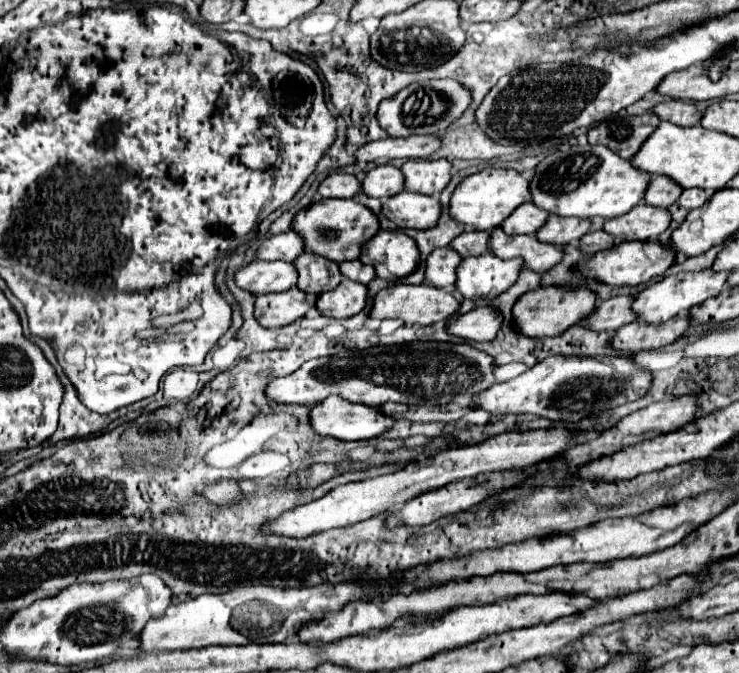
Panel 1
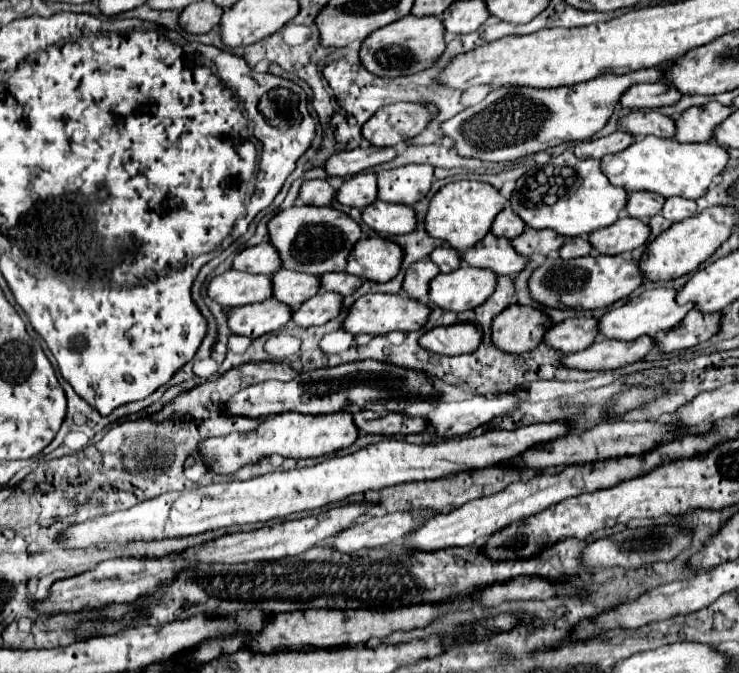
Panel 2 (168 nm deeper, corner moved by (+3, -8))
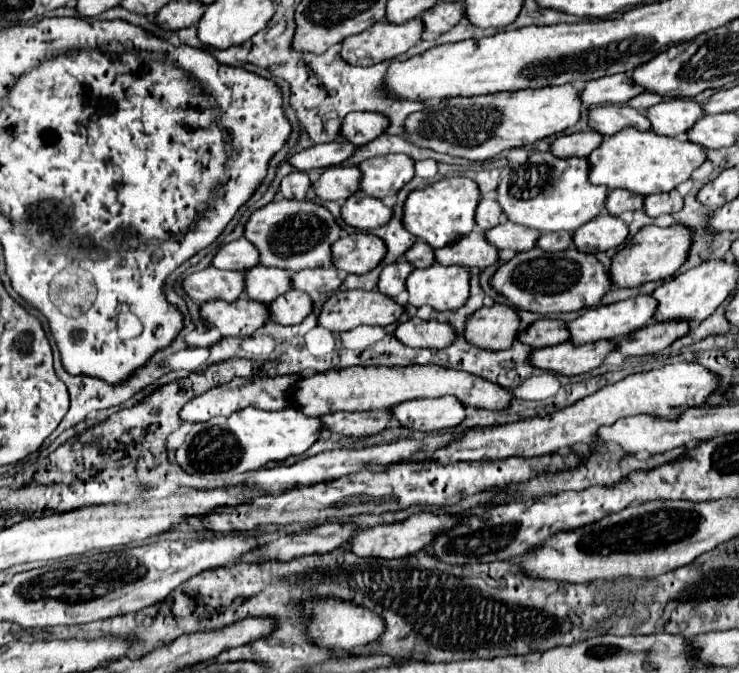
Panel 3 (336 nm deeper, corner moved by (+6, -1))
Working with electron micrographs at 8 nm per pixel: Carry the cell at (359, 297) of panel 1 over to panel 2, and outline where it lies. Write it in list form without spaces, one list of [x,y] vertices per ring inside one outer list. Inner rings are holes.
[[[319,291],[315,297],[307,299],[297,311],[293,311],[293,321],[299,327],[323,325],[339,315],[343,297],[331,291]]]

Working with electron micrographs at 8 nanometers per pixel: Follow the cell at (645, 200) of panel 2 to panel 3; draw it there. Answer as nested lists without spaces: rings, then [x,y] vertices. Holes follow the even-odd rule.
[[[610,190],[606,200],[606,210],[612,216],[620,216],[622,212],[644,208],[644,200],[646,200],[644,194],[636,194],[630,190]]]

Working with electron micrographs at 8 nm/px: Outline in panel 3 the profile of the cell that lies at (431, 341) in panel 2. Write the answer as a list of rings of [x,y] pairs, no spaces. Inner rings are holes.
[[[410,318],[408,322],[402,322],[396,332],[396,338],[412,348],[432,348],[432,350],[446,350],[456,340],[456,330],[450,322],[438,322],[438,320],[420,320]]]

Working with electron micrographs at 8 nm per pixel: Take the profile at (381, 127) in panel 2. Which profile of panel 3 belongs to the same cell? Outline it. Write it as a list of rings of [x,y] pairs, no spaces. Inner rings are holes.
[[[352,112],[344,118],[342,134],[354,146],[364,146],[388,130],[390,120],[380,112]]]

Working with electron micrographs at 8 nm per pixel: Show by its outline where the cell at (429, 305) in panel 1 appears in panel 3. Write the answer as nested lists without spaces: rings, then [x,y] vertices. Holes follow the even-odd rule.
[[[348,290],[348,292],[336,292],[326,300],[322,306],[322,312],[318,316],[318,324],[328,328],[330,332],[346,332],[356,326],[390,326],[404,314],[404,306],[396,304],[392,298],[384,296],[378,290],[366,292],[366,290]]]

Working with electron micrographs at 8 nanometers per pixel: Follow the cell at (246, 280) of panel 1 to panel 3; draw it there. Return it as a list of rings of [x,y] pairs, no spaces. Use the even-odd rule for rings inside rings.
[[[208,266],[204,270],[198,270],[184,278],[182,286],[188,296],[192,296],[198,304],[208,300],[238,300],[244,292],[244,272],[234,270],[220,270],[214,266]]]

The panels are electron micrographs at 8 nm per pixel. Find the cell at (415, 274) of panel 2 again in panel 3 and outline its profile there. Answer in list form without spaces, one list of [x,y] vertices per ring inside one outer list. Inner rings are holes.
[[[406,258],[394,262],[392,266],[384,266],[378,282],[378,290],[390,298],[398,298],[406,290],[406,278],[414,272],[414,264]]]

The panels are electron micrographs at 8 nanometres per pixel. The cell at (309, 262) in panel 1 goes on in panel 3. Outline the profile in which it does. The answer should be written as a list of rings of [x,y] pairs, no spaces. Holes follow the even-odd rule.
[[[254,266],[246,270],[246,292],[252,300],[274,302],[278,296],[292,290],[292,272],[270,266]]]

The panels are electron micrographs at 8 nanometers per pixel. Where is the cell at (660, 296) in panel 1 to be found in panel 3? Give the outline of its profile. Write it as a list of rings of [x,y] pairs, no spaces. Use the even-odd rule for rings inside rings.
[[[640,294],[616,304],[608,304],[608,306],[596,306],[586,310],[582,316],[578,316],[576,320],[568,322],[568,330],[572,334],[572,342],[576,344],[586,344],[586,342],[596,342],[602,338],[624,338],[632,332],[636,332],[638,328],[646,326],[656,312],[656,298],[652,294]]]

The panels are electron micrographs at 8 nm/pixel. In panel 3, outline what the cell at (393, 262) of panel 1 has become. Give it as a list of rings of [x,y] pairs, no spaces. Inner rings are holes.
[[[354,232],[332,246],[332,260],[346,274],[366,274],[384,260],[386,252],[384,240],[368,232]]]

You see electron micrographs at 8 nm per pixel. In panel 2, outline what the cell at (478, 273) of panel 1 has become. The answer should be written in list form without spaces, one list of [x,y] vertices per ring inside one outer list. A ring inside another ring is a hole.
[[[461,265],[453,273],[439,273],[429,285],[429,307],[461,313],[479,307],[495,291],[495,273]]]

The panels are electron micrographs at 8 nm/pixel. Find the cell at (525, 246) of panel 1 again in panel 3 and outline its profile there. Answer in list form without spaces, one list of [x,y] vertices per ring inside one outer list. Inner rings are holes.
[[[472,230],[472,234],[456,240],[452,246],[444,246],[436,250],[436,262],[450,266],[466,266],[466,268],[486,268],[498,262],[498,248],[488,242],[484,232]]]

